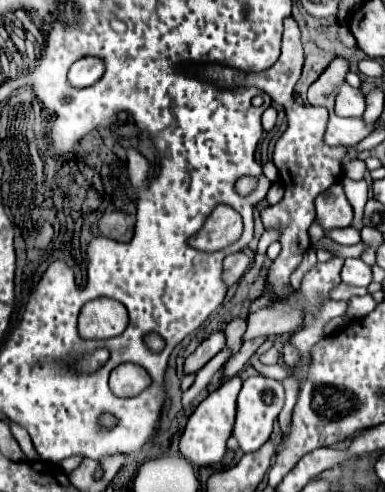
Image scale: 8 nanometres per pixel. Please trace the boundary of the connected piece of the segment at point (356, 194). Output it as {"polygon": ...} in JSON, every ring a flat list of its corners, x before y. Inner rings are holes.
{"polygon":[[342,178,342,184,344,184,344,192,348,196,348,202,352,204,354,208,354,226,356,228,362,228,360,226,360,220,362,220,362,210,364,210,364,204,368,200,368,184,364,180,358,180,358,182,352,182,352,180,346,180]]}

